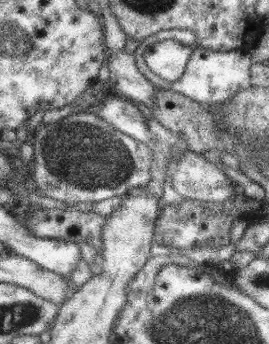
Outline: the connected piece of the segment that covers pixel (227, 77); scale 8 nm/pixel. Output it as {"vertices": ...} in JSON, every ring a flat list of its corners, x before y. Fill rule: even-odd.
{"vertices":[[175,28,159,30,157,33,153,33,153,35,149,35,149,37,144,37,140,40,132,54,134,55,134,62,139,73,142,73,155,87,180,93,199,104,207,104,208,106,223,104,223,102,231,100,231,97,238,91,247,89,250,86,250,67,252,66,250,51,246,53,239,49,232,49,231,51,211,51,205,47,198,46,196,44,196,33,188,29],[164,39,172,39,185,47,191,48,184,72,179,76,177,81,172,81,171,83,155,75,144,62,145,50,150,45,158,41,163,41]]}

